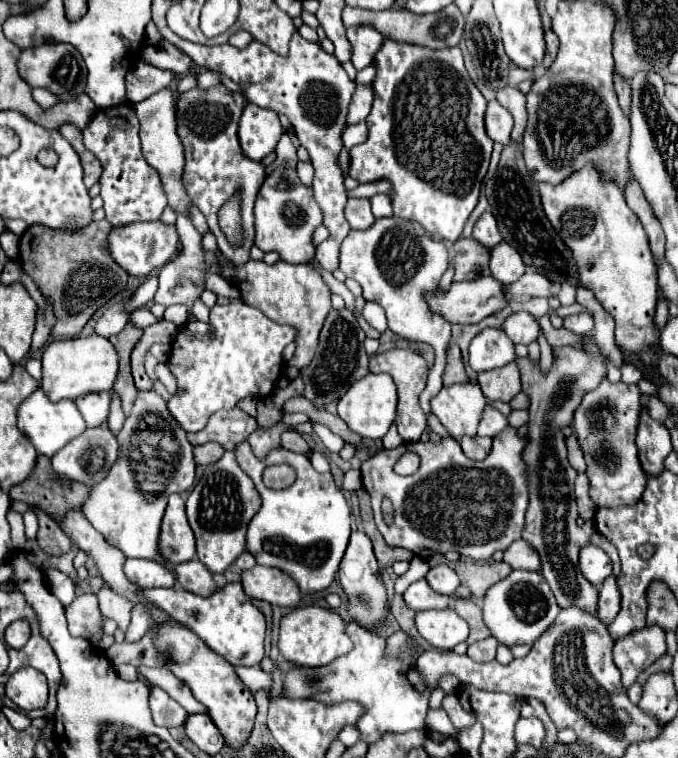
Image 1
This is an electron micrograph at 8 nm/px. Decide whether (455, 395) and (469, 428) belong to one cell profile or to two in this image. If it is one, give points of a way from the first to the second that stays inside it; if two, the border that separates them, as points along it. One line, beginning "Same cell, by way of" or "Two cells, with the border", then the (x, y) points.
Same cell, by way of (468, 416)

